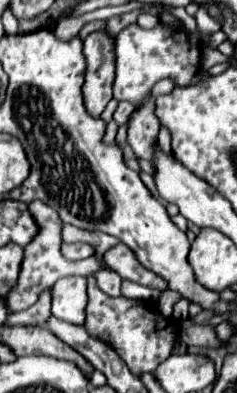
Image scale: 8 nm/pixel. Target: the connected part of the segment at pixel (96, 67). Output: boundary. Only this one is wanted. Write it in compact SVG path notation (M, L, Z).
M104 30L88 34L84 40L84 56L88 62L84 104L92 116L100 116L106 104L112 100L112 84L116 78L114 38Z

